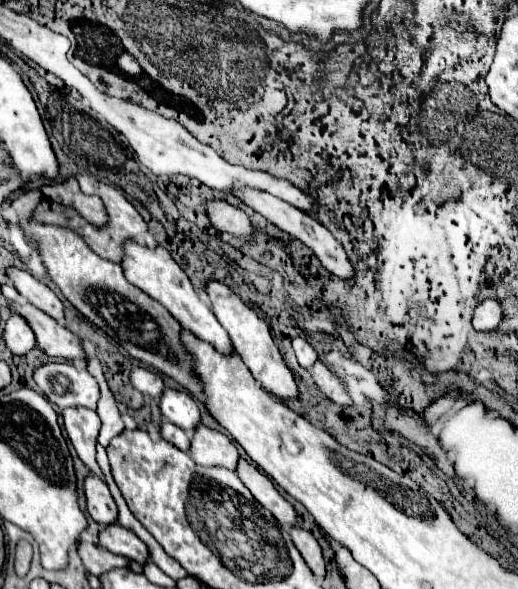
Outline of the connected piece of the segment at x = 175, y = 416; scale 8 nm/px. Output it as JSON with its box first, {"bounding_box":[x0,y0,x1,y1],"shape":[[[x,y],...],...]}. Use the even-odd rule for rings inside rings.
{"bounding_box":[160,389,200,431],"shape":[[[166,389],[160,399],[160,411],[170,423],[182,427],[184,431],[194,431],[194,427],[200,423],[198,403],[184,391]]]}

